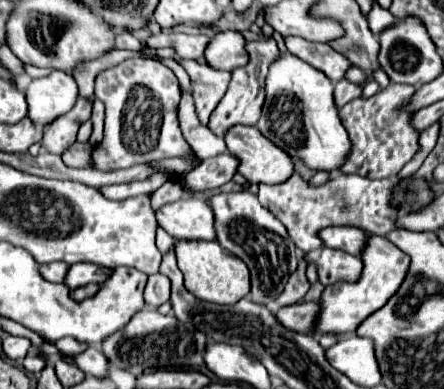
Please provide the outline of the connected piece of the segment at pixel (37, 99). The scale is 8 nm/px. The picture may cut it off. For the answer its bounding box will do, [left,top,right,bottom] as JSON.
[25,72,77,130]

